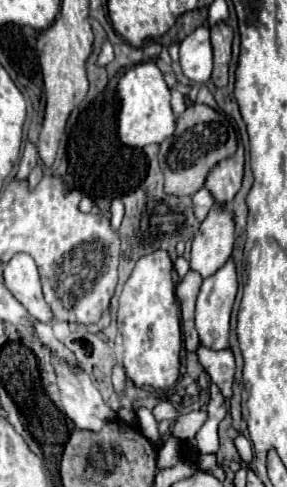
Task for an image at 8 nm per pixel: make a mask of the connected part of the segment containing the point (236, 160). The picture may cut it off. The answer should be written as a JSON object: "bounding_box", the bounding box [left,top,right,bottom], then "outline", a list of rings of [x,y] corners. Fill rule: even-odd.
{"bounding_box":[205,145,243,203],"outline":[[[243,145],[237,149],[235,155],[227,157],[227,161],[219,161],[219,165],[211,169],[205,181],[205,189],[209,189],[209,193],[217,203],[229,203],[239,191],[241,179],[243,179]]]}

